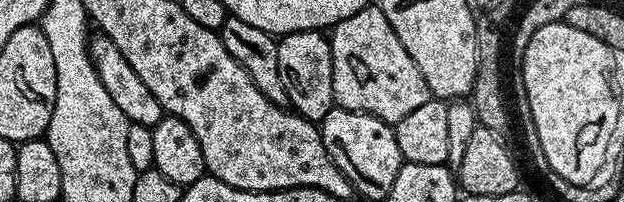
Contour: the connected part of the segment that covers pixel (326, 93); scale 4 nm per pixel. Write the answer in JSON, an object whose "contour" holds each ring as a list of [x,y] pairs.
{"contour":[[[292,32],[277,40],[279,82],[287,94],[292,111],[304,120],[319,122],[333,107],[333,59],[328,39],[321,32]]]}

